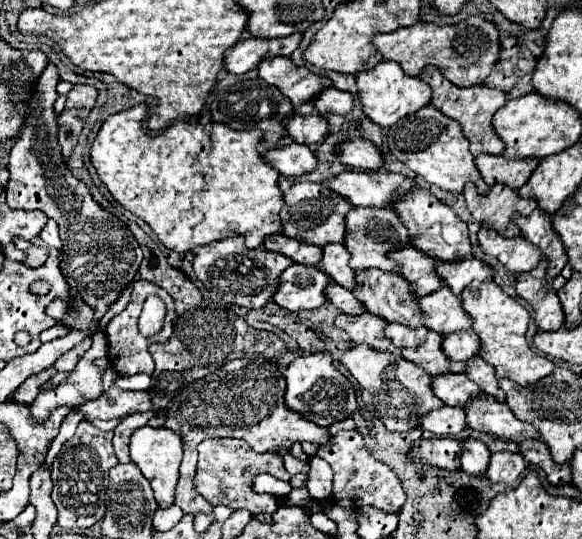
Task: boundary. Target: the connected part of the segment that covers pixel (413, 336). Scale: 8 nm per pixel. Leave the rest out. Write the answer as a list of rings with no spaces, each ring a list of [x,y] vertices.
[[[390,323],[386,325],[386,337],[398,347],[418,347],[424,339],[426,339],[428,329],[426,327],[406,327],[406,325],[398,325],[398,323]]]

